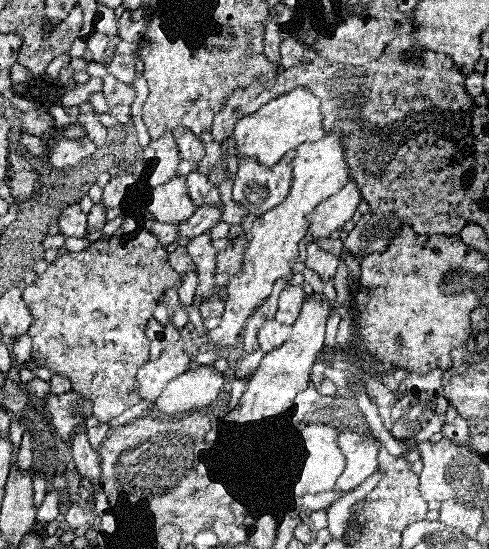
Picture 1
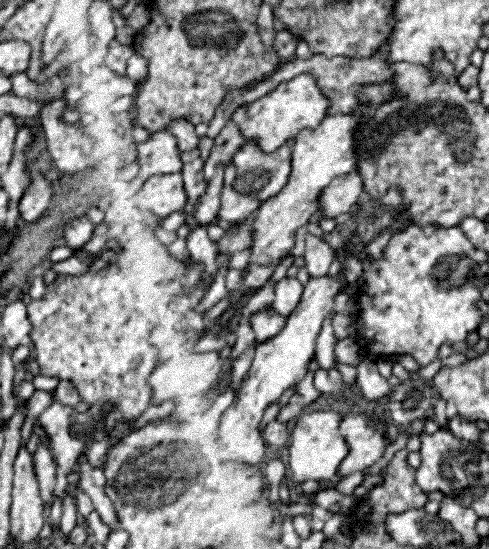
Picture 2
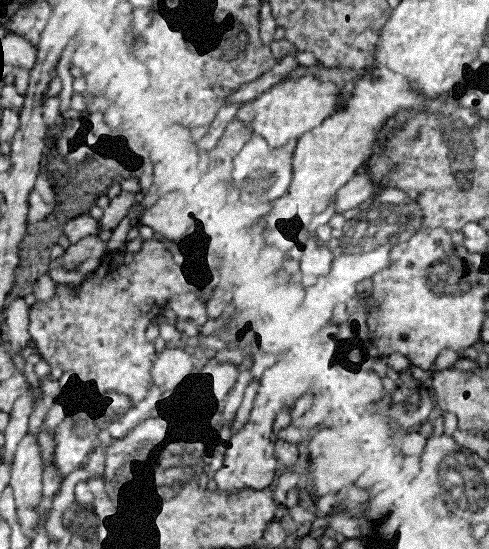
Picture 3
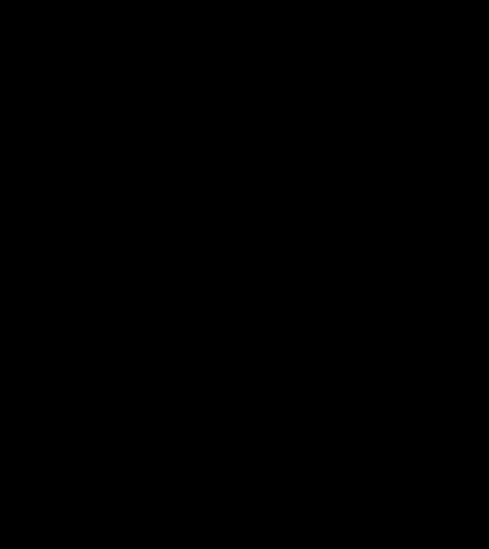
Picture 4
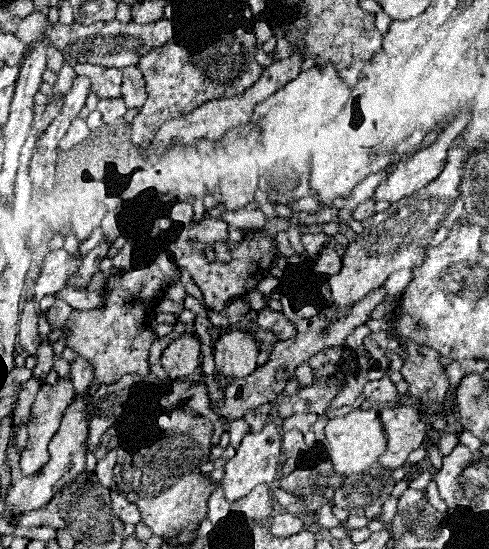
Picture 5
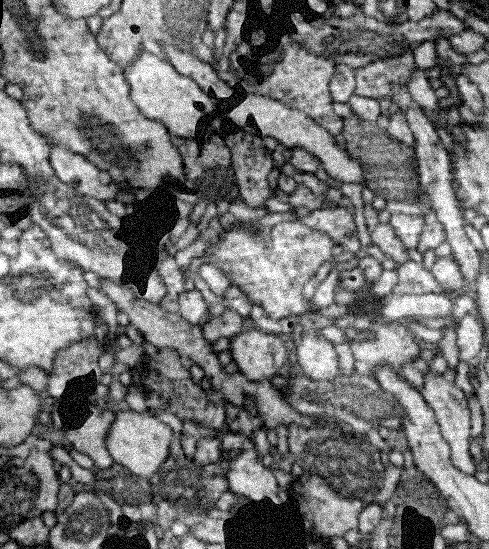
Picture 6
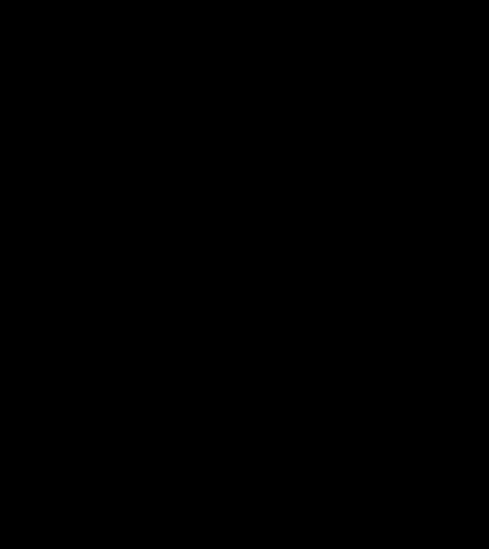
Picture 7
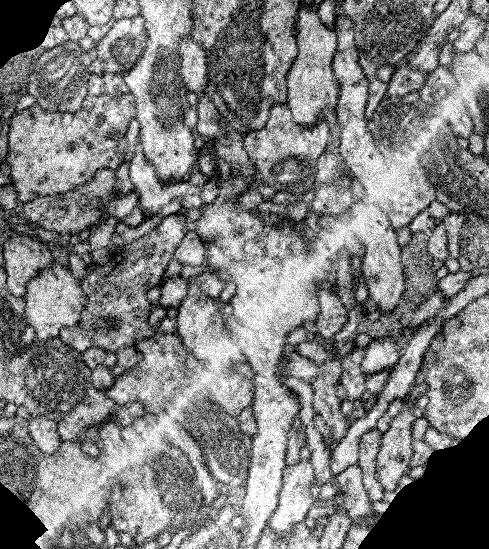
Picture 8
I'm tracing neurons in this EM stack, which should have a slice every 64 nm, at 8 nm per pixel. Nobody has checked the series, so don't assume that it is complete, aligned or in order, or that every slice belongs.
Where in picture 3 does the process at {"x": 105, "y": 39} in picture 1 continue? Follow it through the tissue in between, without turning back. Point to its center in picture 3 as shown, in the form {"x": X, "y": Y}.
{"x": 99, "y": 78}

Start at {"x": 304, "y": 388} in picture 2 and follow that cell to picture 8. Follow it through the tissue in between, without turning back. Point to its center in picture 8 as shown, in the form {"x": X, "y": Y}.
{"x": 94, "y": 355}

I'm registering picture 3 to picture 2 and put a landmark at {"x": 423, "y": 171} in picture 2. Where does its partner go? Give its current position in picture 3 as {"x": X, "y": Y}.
{"x": 423, "y": 175}

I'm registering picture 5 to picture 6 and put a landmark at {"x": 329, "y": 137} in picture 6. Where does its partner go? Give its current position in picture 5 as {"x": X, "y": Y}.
{"x": 148, "y": 143}

